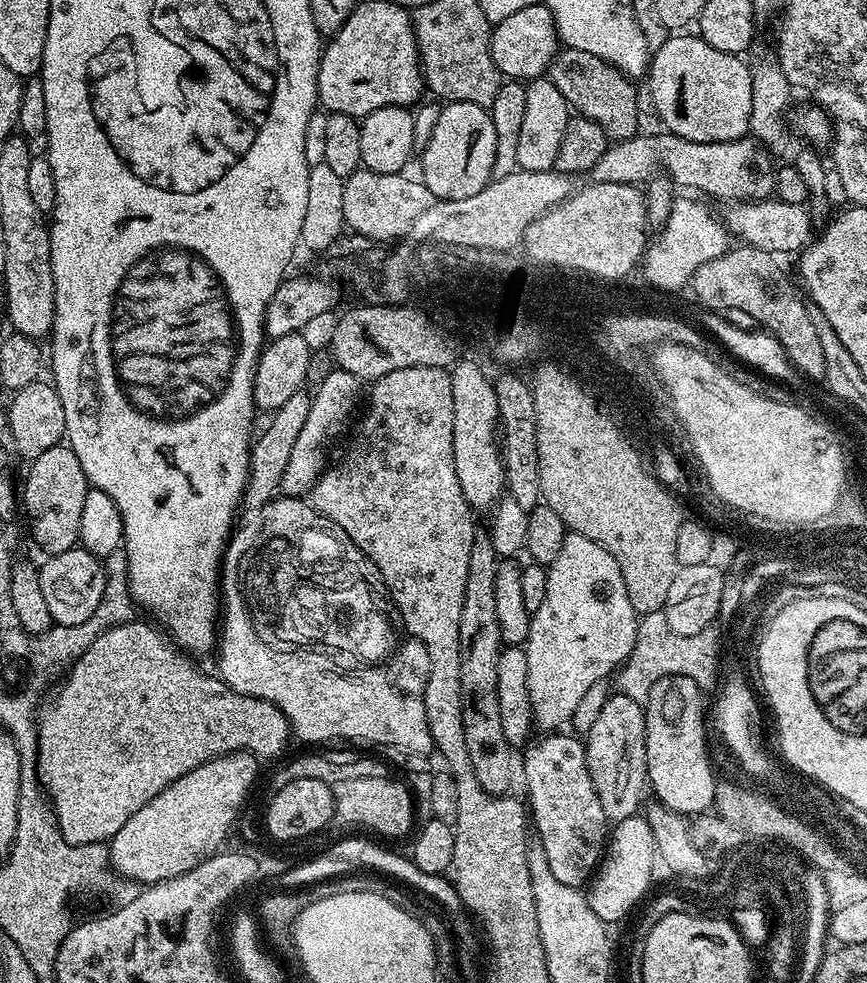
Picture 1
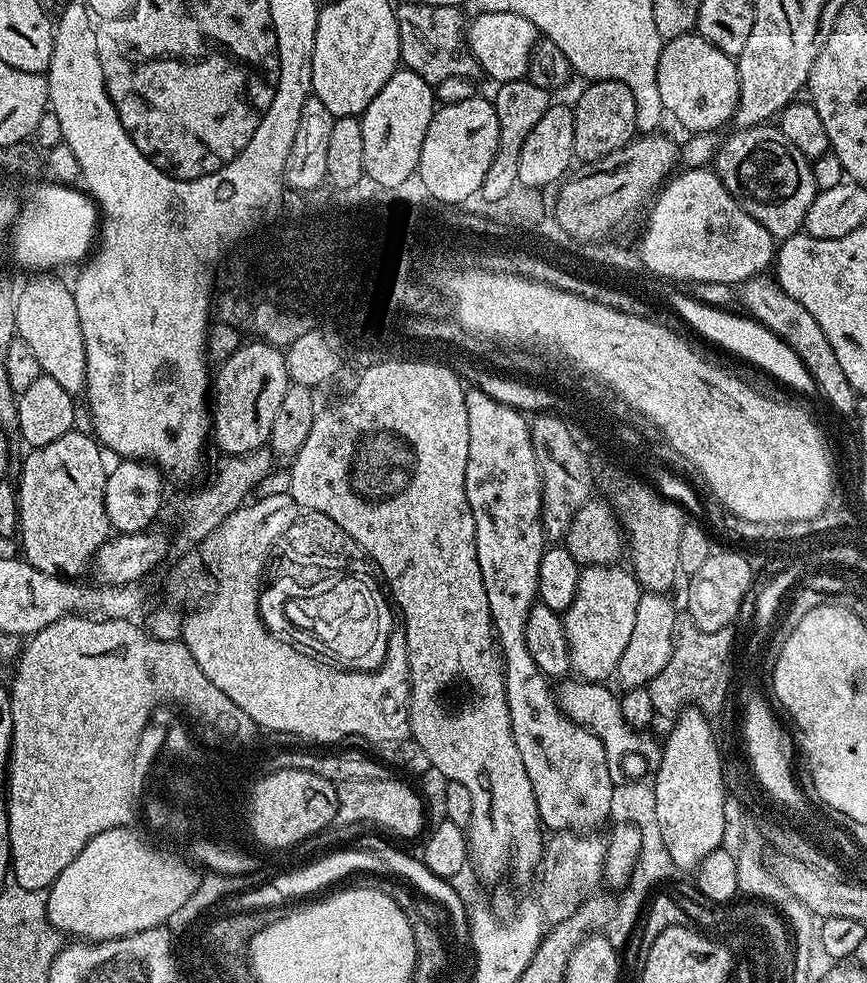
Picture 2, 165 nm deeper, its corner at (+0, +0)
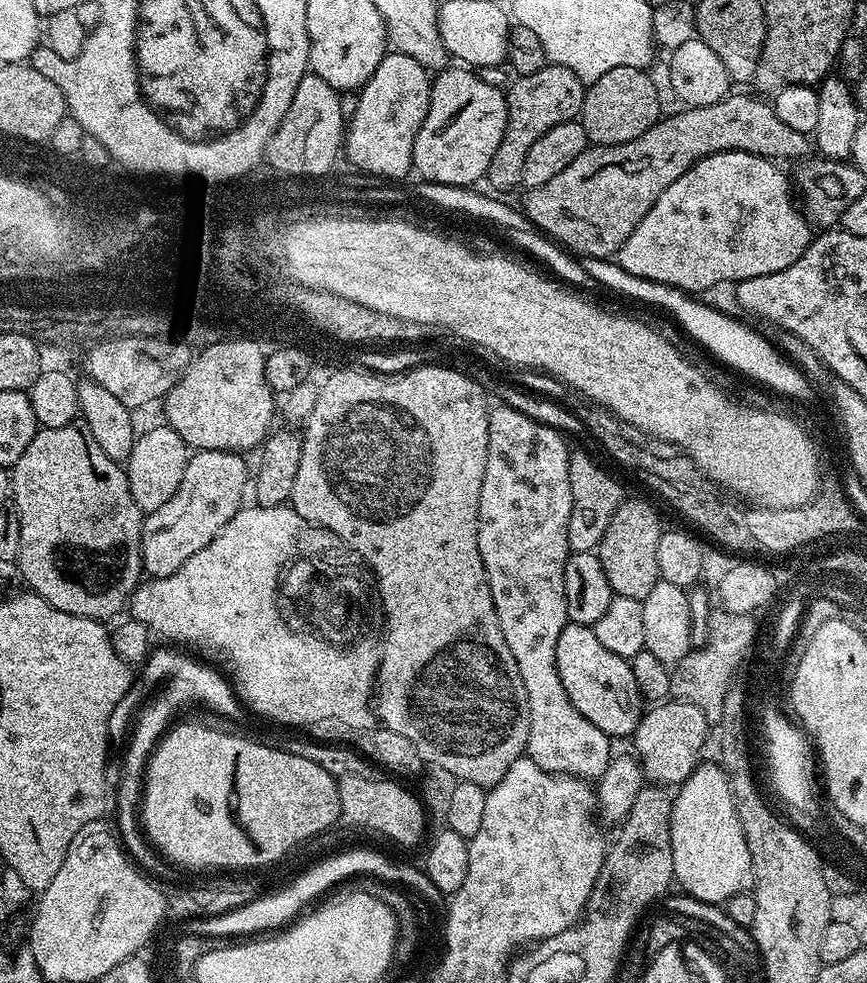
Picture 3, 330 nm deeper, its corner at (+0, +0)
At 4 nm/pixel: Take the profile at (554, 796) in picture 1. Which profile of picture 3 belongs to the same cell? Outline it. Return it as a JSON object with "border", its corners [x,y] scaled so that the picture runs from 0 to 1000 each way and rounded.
{"border":[[[573,410],[571,413],[564,414],[563,417],[563,453],[561,454],[561,482],[556,482],[556,503],[551,511],[551,560],[556,564],[556,572],[561,580],[561,588],[565,592],[565,604],[570,608],[570,621],[574,625],[574,637],[579,637],[579,649],[584,649],[584,657],[588,657],[588,665],[593,665],[593,674],[597,677],[597,686],[602,686],[602,698],[607,698],[607,710],[611,714],[611,751],[609,752],[609,764],[607,766],[617,777],[625,779],[625,783],[631,785],[639,785],[649,787],[652,789],[666,789],[668,793],[677,793],[679,796],[686,795],[699,783],[699,779],[707,771],[708,757],[707,750],[700,749],[694,743],[690,743],[690,739],[685,739],[685,734],[676,734],[676,730],[671,730],[671,726],[667,726],[667,721],[662,719],[662,714],[657,714],[657,706],[653,706],[653,698],[648,698],[648,690],[644,690],[644,673],[641,672],[641,658],[644,657],[644,645],[648,645],[648,641],[657,634],[655,630],[655,622],[653,621],[653,572],[657,565],[655,560],[655,536],[657,535],[657,519],[660,518],[660,504],[657,503],[657,474],[655,473],[655,466],[657,463],[657,456],[651,453],[652,445],[645,438],[630,432],[624,428],[617,428],[616,425],[609,424],[607,421],[596,416],[591,415],[582,410]]]}

